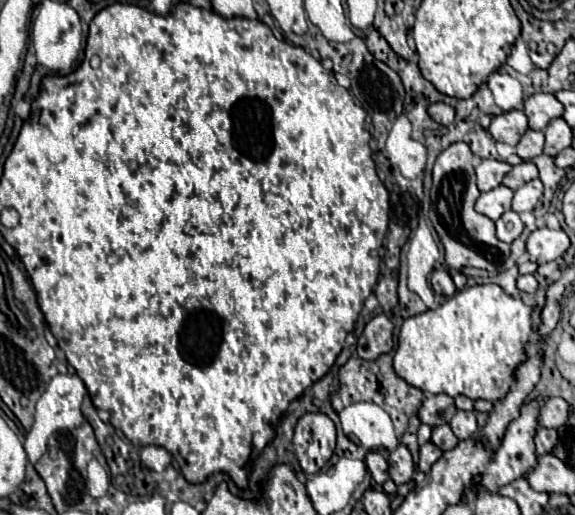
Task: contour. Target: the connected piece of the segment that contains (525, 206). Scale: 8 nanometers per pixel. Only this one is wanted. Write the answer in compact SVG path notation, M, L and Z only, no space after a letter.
M532 179L526 185L522 185L520 189L514 191L514 199L512 199L512 209L516 213L522 211L532 211L538 203L538 199L542 197L542 181L540 179Z

